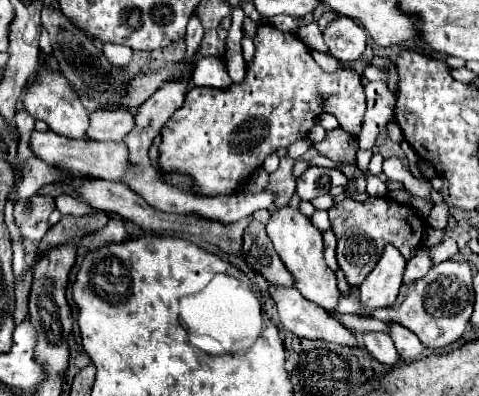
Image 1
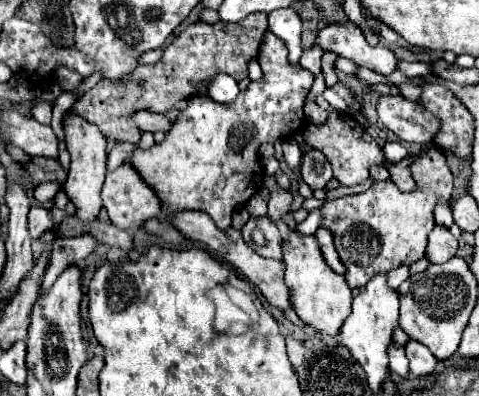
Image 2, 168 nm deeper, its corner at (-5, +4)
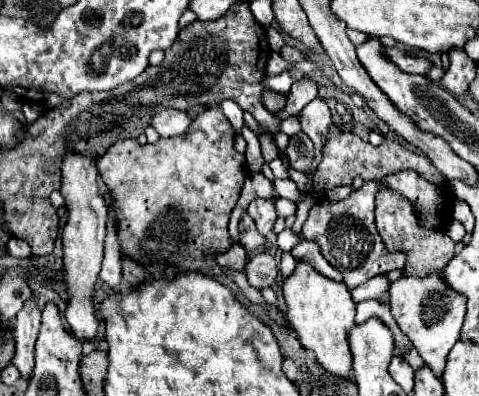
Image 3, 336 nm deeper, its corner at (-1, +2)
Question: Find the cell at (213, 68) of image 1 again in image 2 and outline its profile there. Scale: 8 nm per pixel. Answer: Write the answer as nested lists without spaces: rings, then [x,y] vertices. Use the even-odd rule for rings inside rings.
[[[218,75],[218,77],[214,77],[212,83],[214,83],[214,85],[210,85],[208,95],[210,95],[214,101],[218,101],[218,103],[234,103],[234,101],[236,101],[240,89],[238,89],[238,83],[236,83],[232,77],[228,77],[228,75]]]

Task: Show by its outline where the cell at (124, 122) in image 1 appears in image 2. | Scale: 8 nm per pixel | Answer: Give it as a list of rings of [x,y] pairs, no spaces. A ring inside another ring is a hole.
[[[138,111],[132,115],[134,123],[142,129],[142,131],[162,131],[162,133],[168,133],[170,127],[172,127],[172,121],[166,117],[166,115],[160,115],[160,113],[152,113],[152,111]]]

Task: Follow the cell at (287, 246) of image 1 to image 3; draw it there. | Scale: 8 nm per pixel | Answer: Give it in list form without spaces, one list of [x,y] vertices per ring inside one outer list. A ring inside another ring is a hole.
[[[298,261],[294,273],[282,281],[282,295],[288,307],[288,323],[296,331],[300,343],[306,349],[314,351],[318,363],[322,363],[326,371],[330,371],[332,375],[350,377],[352,355],[346,335],[348,329],[354,325],[356,309],[346,285],[330,281],[328,277],[322,277],[322,273],[312,269],[312,265]]]

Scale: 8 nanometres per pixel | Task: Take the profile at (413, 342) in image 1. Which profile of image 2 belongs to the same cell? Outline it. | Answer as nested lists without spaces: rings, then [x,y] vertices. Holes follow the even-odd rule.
[[[410,339],[406,345],[406,357],[410,359],[410,375],[412,377],[426,377],[432,375],[436,369],[436,357],[418,341]]]

